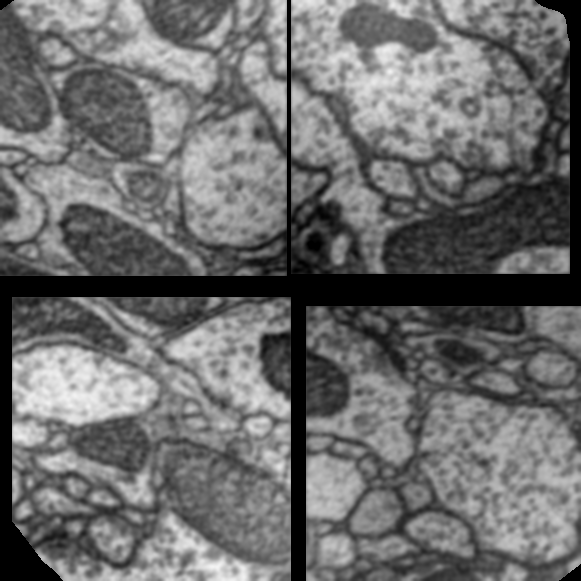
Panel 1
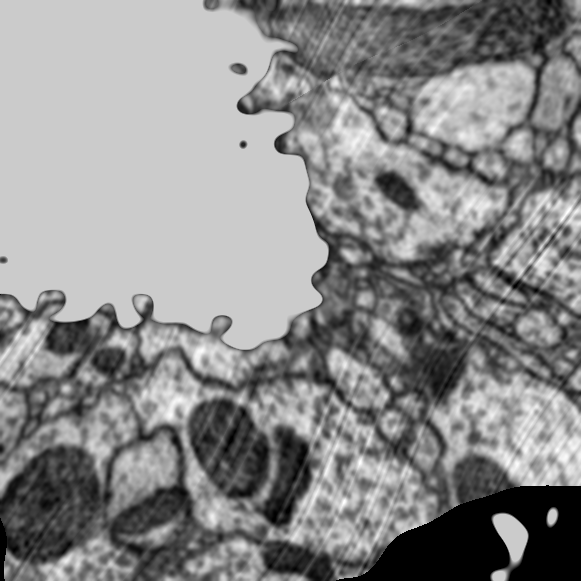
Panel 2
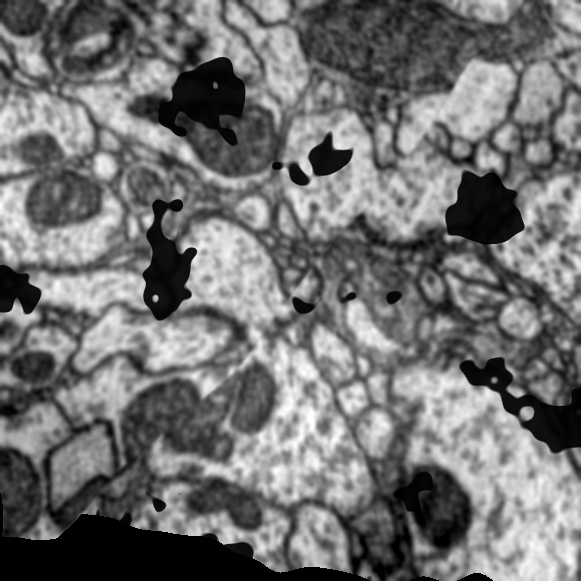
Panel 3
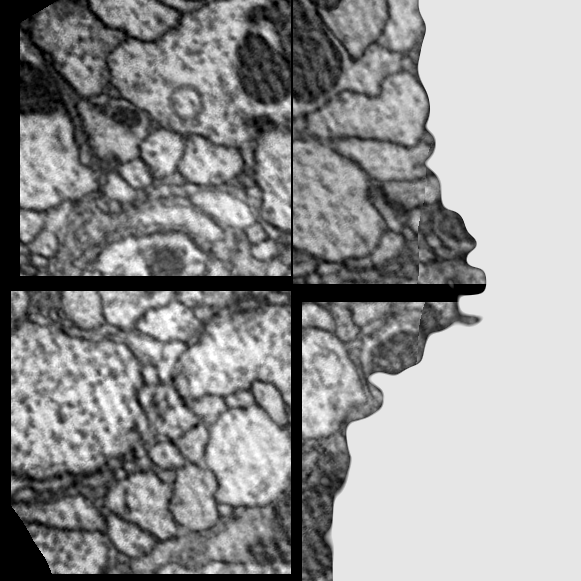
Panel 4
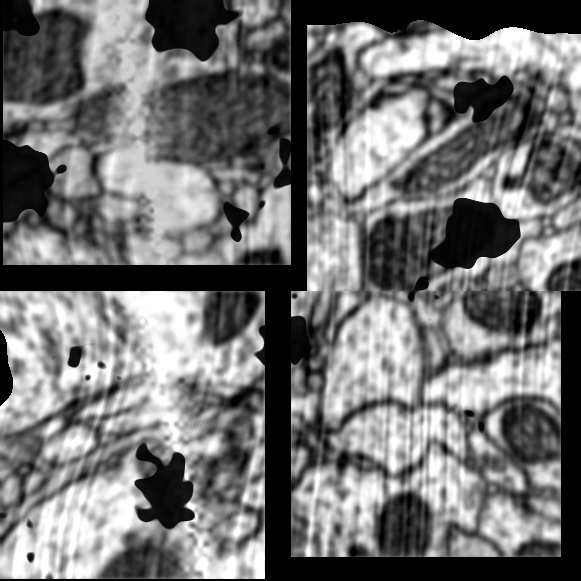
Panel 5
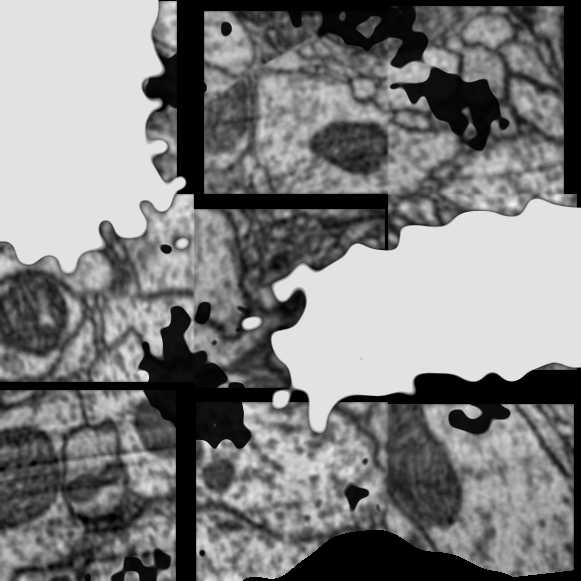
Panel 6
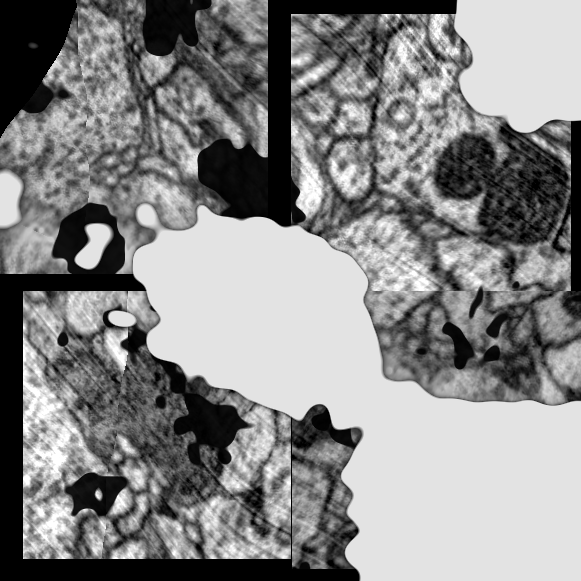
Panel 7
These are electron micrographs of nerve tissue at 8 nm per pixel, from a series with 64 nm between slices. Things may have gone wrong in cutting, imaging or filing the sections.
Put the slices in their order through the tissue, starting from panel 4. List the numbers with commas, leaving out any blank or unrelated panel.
4, 7, 3, 2, 5, 6, 1

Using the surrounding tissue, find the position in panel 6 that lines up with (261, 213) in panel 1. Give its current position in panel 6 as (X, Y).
(205, 253)

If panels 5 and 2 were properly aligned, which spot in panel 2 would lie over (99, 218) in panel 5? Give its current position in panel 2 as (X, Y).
(531, 162)

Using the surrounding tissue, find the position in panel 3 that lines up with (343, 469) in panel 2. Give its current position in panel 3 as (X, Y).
(293, 417)

